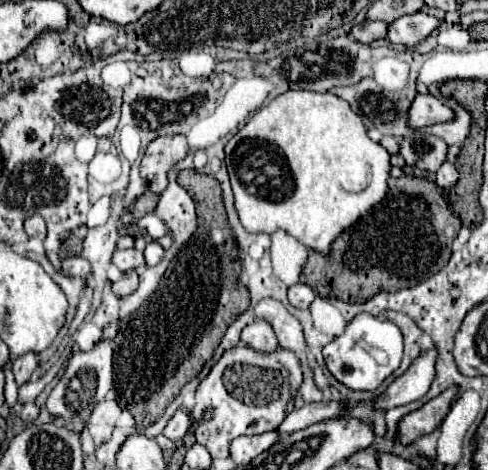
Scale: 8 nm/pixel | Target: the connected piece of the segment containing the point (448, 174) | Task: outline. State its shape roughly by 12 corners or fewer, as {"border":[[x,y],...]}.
{"border":[[443,162],[435,182],[451,188],[459,174],[451,162]]}

